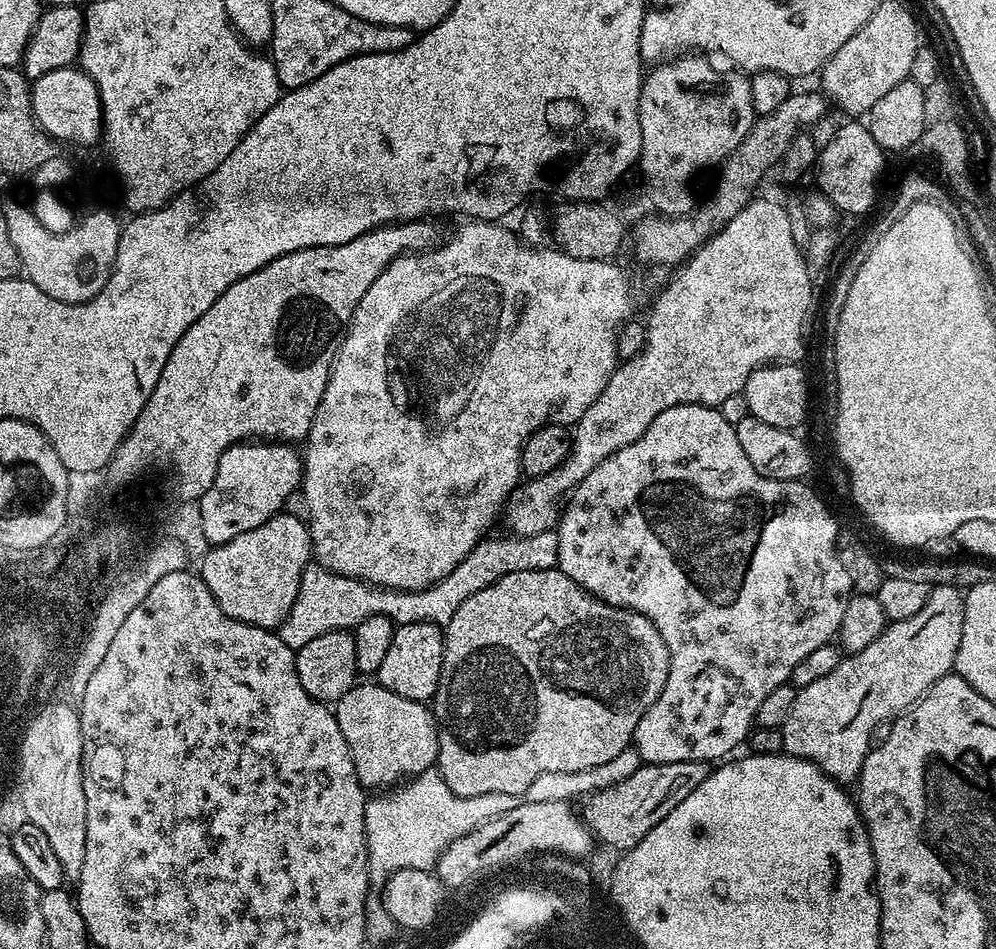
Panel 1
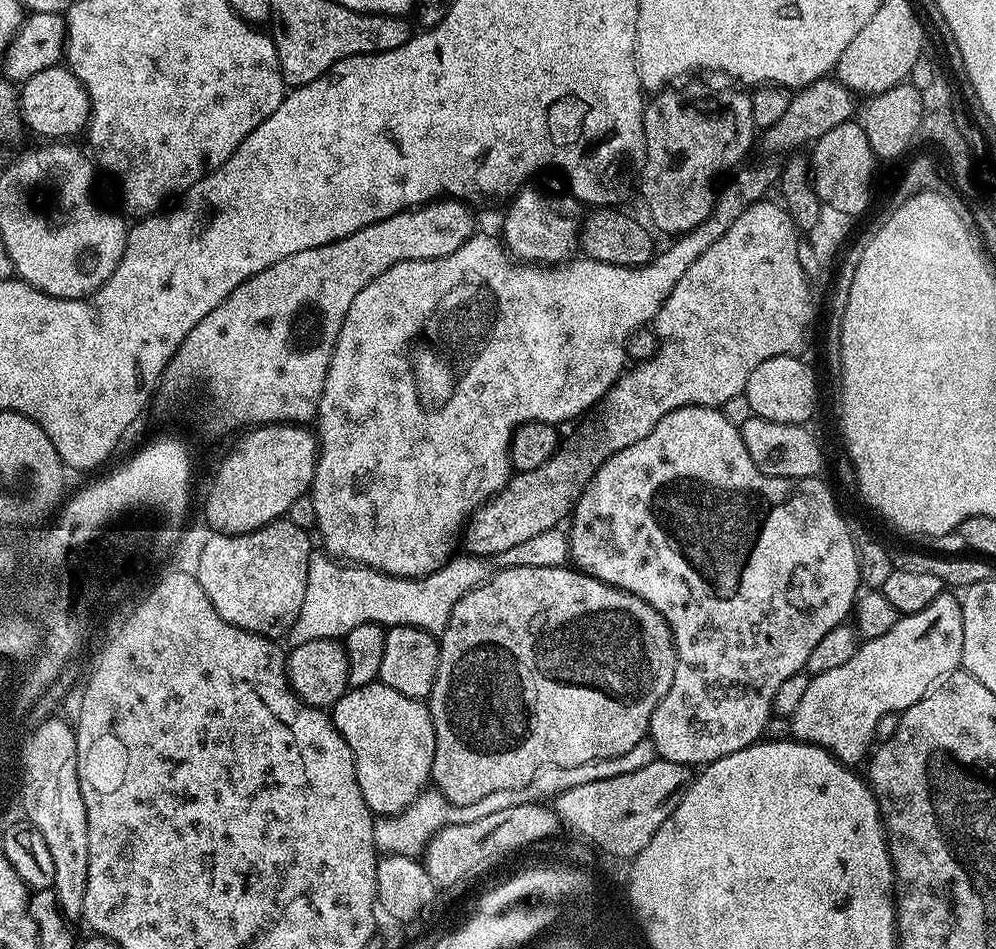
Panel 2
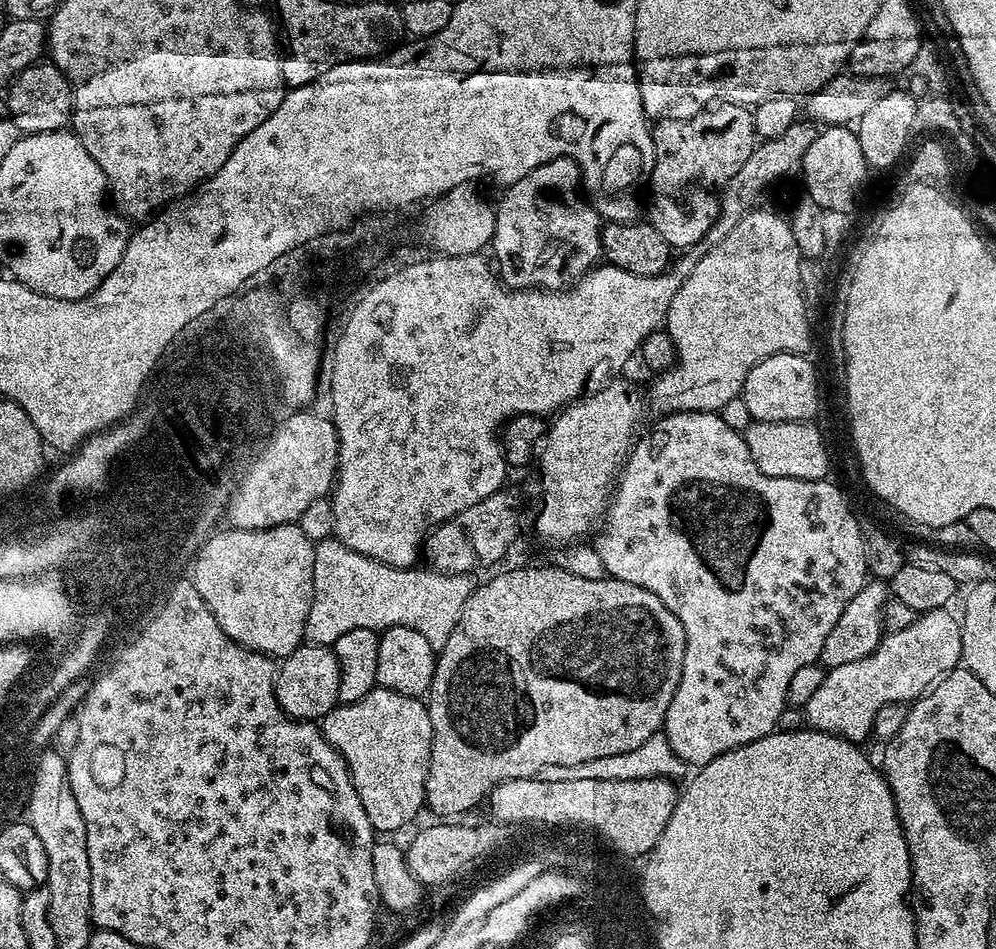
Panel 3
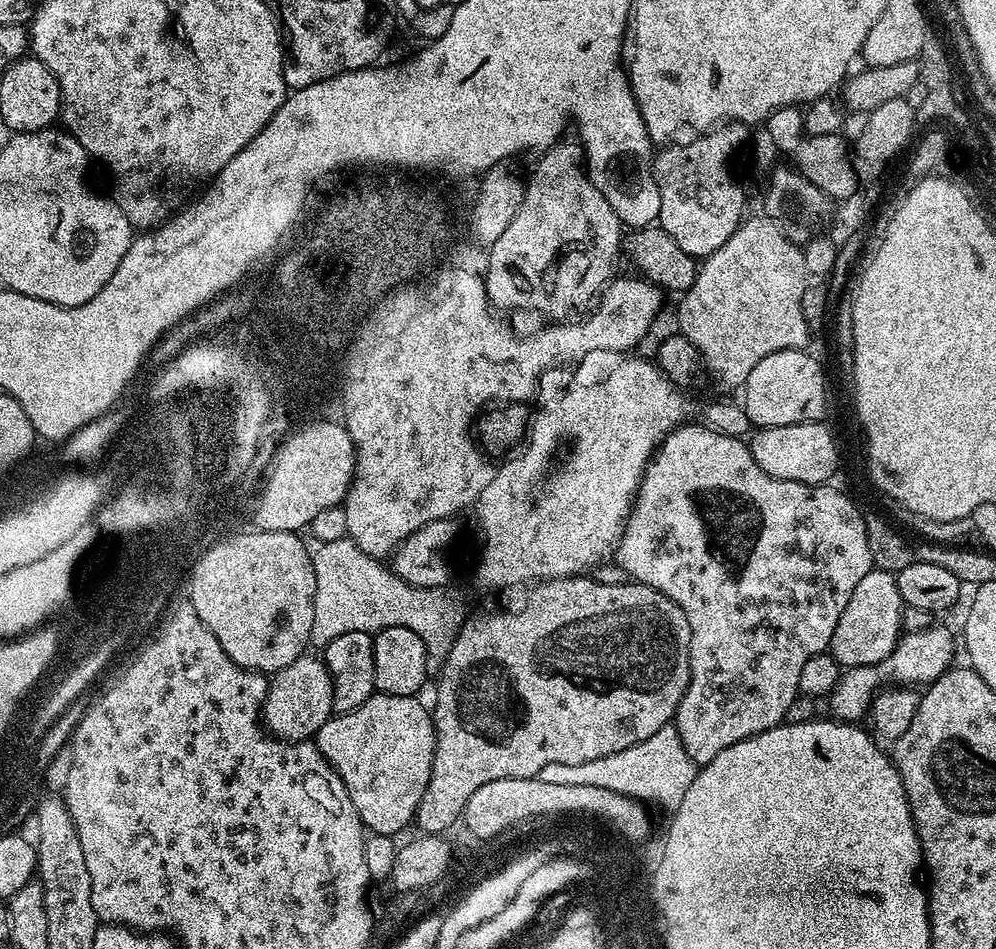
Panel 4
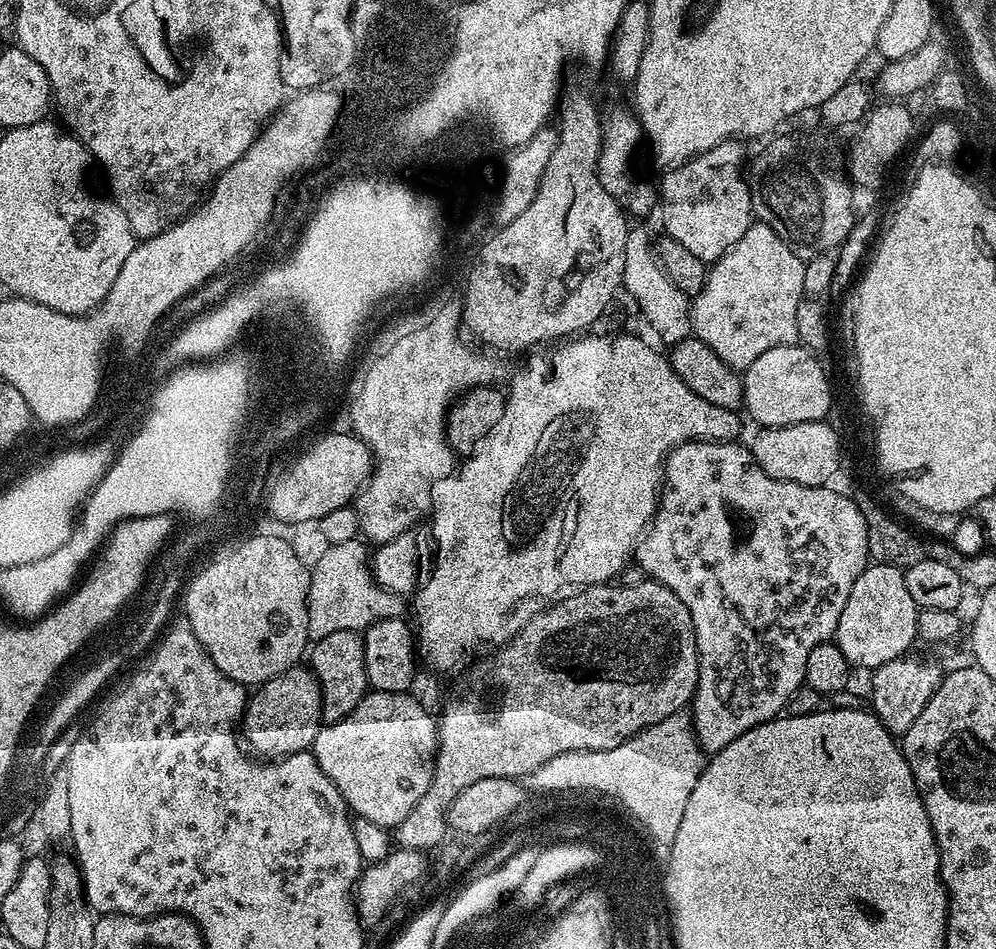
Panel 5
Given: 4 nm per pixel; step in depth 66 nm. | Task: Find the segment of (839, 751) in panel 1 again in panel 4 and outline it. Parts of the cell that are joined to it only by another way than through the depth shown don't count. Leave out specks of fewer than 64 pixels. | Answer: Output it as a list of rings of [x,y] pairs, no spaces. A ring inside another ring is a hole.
[[[939,626],[923,628],[917,632],[904,632],[892,653],[883,662],[871,668],[866,666],[850,668],[841,675],[836,689],[826,700],[826,703],[832,707],[831,715],[845,722],[863,721],[862,718],[865,719],[869,715],[873,697],[881,687],[880,676],[885,676],[888,682],[896,686],[927,686],[953,667],[952,651],[955,648],[958,648],[957,641],[955,644],[951,634]]]

